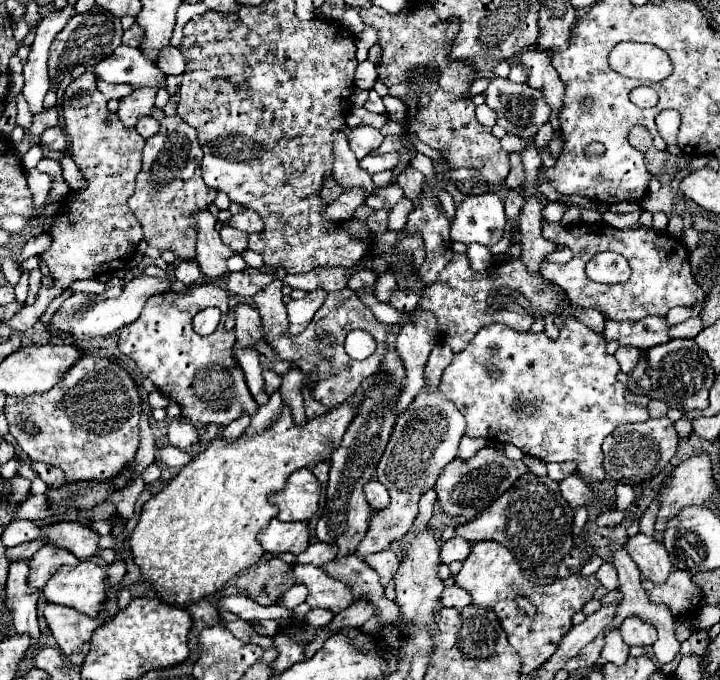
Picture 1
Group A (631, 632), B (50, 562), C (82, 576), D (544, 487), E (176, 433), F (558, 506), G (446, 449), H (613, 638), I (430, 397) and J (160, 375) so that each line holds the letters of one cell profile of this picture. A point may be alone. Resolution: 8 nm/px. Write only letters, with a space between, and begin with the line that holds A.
A
B
C
D F
E
G I
H
J

